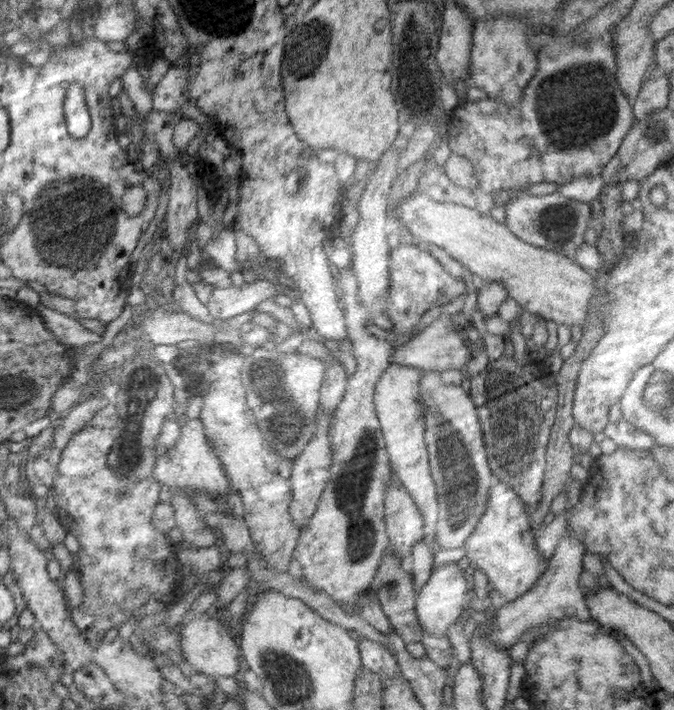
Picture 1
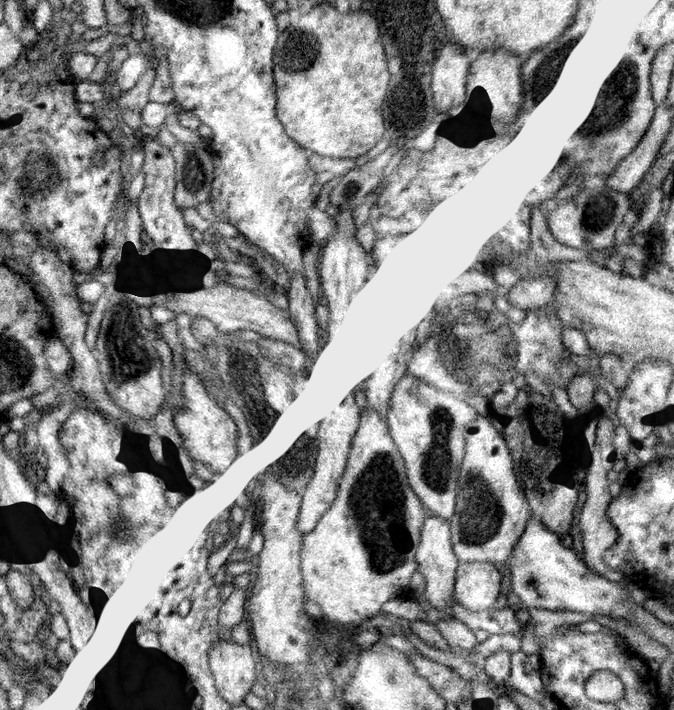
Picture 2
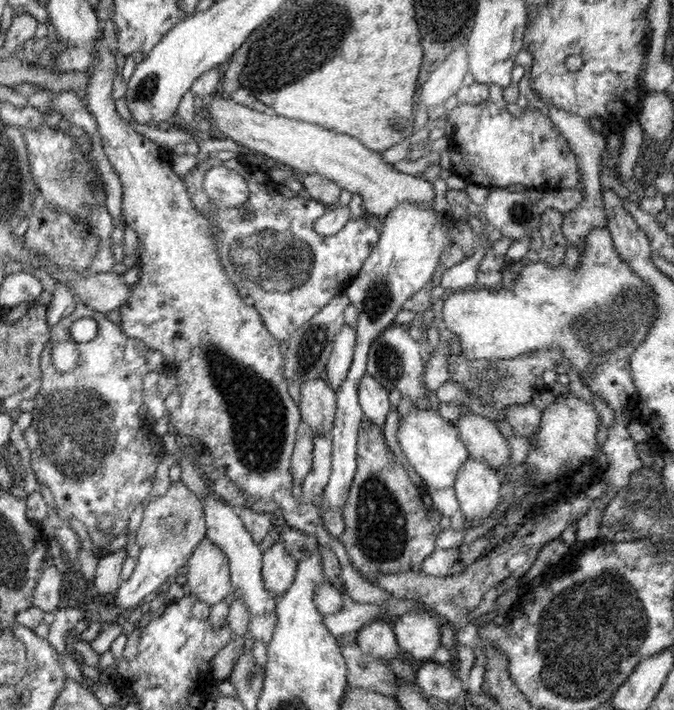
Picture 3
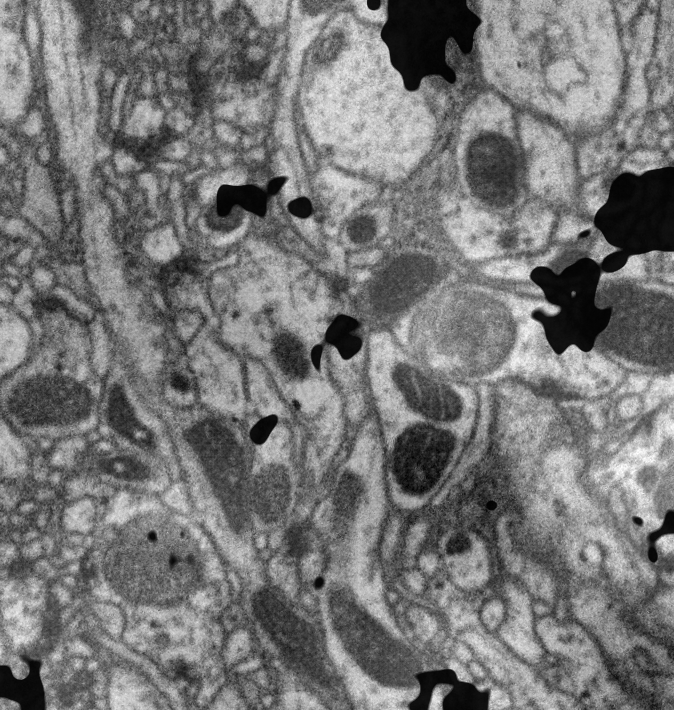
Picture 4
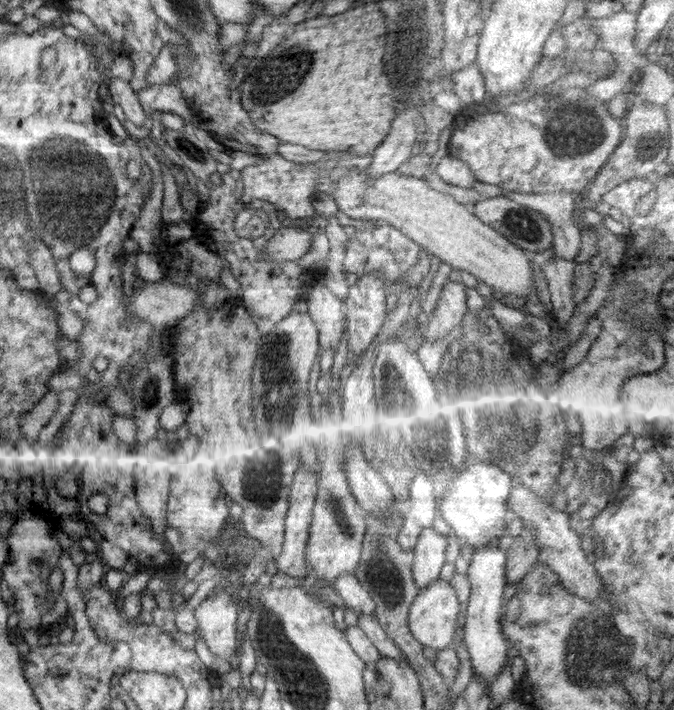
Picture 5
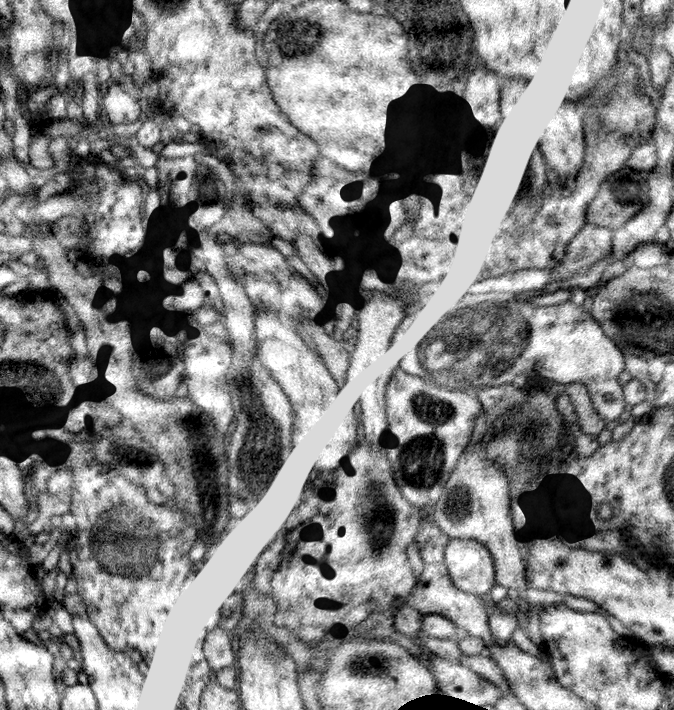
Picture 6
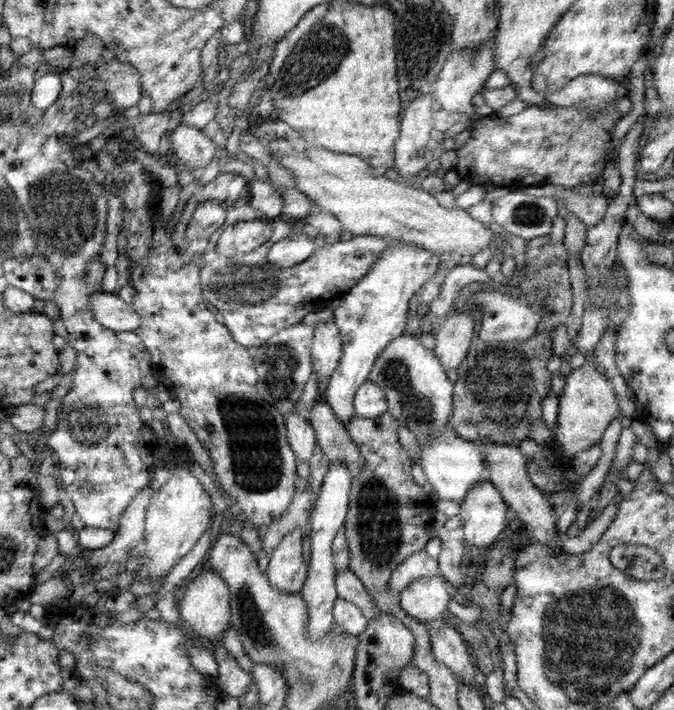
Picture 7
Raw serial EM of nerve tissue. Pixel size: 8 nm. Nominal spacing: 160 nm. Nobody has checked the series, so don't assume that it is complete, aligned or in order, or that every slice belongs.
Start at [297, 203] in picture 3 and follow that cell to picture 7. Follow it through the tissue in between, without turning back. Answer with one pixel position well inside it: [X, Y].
[257, 301]

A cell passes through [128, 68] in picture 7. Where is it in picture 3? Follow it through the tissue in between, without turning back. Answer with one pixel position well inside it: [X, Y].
[74, 18]

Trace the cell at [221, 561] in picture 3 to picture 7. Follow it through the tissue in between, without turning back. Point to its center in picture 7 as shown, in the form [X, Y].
[206, 605]

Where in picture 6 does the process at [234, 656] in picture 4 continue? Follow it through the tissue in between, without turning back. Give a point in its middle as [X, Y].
[218, 649]

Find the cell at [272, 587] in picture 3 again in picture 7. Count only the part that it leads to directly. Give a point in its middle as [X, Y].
[287, 568]

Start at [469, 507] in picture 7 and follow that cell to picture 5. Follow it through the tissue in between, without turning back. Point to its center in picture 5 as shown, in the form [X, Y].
[483, 633]

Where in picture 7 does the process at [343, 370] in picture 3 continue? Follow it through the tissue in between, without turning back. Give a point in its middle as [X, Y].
[326, 352]

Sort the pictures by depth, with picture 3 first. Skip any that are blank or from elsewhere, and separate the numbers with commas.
3, 7, 5, 1, 2, 6, 4

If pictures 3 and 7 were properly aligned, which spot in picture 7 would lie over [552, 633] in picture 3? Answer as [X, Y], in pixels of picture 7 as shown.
[551, 633]

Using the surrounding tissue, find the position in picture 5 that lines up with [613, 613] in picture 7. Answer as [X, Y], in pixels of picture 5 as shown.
[628, 612]

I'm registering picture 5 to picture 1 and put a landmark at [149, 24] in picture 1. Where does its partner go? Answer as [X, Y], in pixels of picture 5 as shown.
[128, 14]

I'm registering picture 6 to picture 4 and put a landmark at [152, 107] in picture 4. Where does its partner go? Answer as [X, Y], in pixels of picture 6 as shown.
[128, 109]

